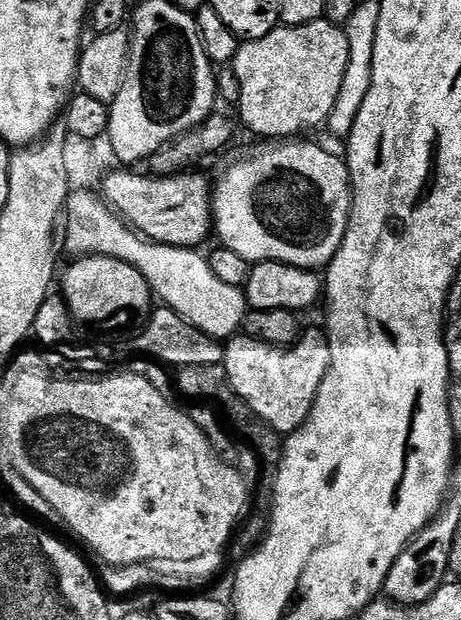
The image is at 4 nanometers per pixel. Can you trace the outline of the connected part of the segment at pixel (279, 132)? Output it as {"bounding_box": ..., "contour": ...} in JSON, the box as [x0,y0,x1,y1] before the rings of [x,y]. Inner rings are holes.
{"bounding_box":[230,18,350,138],"contour":[[[321,18],[302,26],[278,26],[266,38],[246,40],[239,45],[230,63],[241,86],[238,103],[238,120],[256,136],[268,138],[296,138],[299,132],[308,132],[327,121],[334,102],[338,102],[338,90],[342,90],[342,78],[346,78],[346,66],[350,62],[350,42],[343,27]]]}

